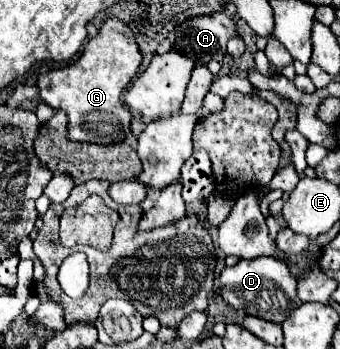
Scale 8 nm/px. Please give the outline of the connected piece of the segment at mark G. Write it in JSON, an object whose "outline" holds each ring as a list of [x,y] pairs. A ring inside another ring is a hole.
{"outline":[[[109,17],[101,25],[99,35],[87,43],[83,55],[75,63],[41,75],[37,85],[41,89],[41,99],[49,107],[67,113],[69,141],[113,145],[125,141],[125,137],[131,133],[133,115],[123,103],[121,95],[129,87],[139,65],[141,53],[133,31],[117,17]]]}

